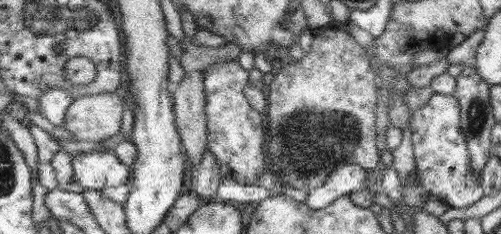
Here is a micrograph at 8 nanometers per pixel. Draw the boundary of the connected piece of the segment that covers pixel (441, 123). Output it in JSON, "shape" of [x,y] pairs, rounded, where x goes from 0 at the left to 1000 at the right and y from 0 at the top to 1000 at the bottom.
{"shape":[[[864,397],[842,457],[822,479],[814,530],[822,675],[840,799],[860,812],[874,855],[904,889],[936,880],[964,833],[958,786],[948,786],[936,752],[932,624],[916,547],[914,462],[904,406]]]}

